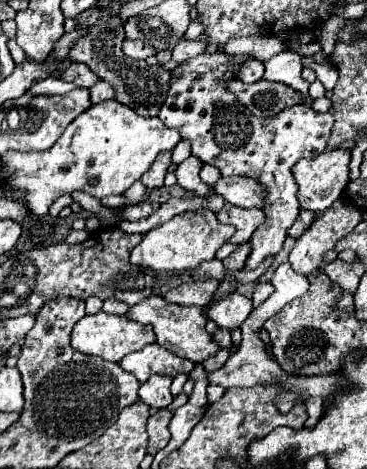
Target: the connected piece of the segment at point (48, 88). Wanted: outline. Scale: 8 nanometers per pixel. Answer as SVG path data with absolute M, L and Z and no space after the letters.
M49 76L47 80L37 82L29 92L31 94L67 94L76 88L73 82L63 82L63 80L55 80L53 76Z

